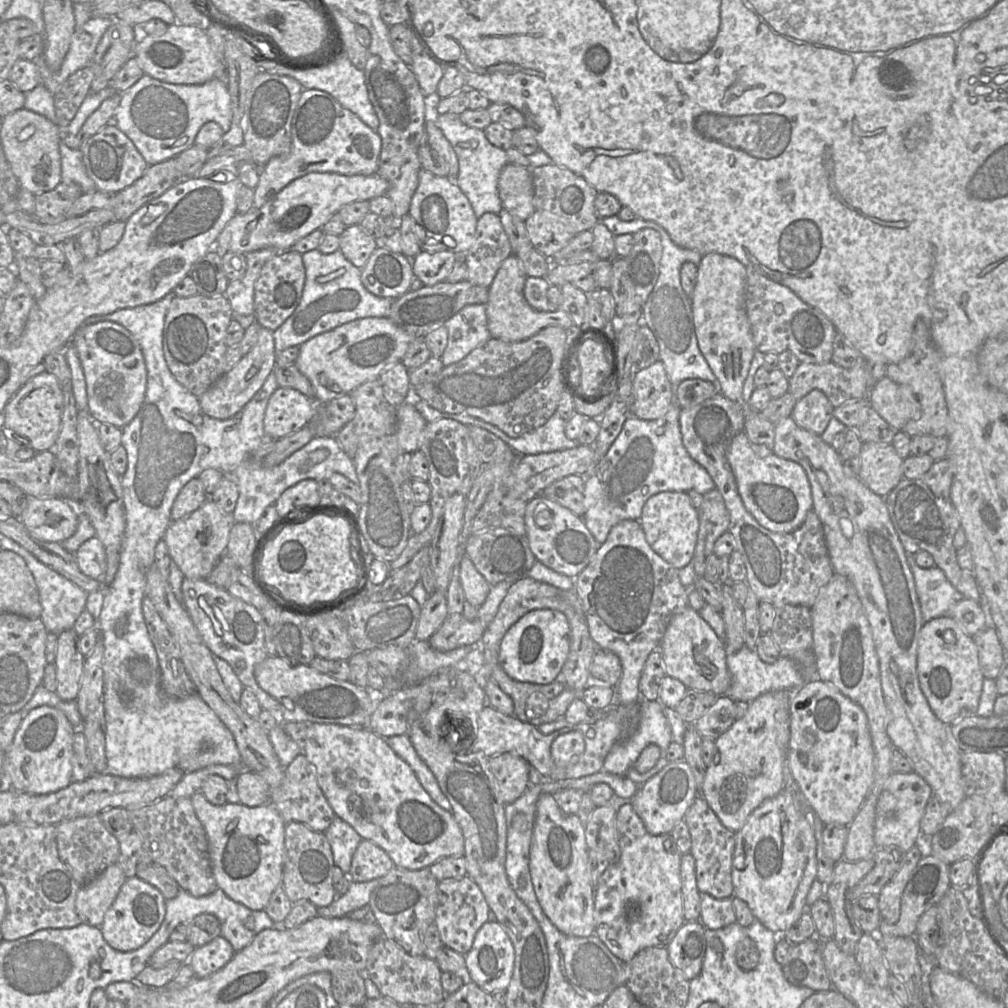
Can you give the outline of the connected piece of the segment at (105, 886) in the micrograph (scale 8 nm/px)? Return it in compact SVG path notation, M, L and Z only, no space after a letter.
M114 863L90 883L81 886L76 896L75 907L83 922L100 927L105 913L126 879L121 867Z

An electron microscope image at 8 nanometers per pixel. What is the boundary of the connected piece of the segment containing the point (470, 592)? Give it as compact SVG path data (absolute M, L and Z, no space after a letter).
M466 554L460 561L460 582L465 600L479 608L485 602L491 585Z

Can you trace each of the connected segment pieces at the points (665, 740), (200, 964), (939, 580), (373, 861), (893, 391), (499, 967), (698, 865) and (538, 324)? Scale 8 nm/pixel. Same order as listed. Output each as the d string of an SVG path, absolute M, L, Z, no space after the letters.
M640 701L636 728L612 747L604 760L603 770L626 776L627 771L634 768L636 760L648 745L657 745L660 756L666 756L672 742L671 727L661 702Z
M220 935L203 946L195 947L187 963L196 977L205 978L223 968L234 954L230 942Z
M907 553L907 560L914 576L924 623L946 615L955 603L964 598L939 567L920 567L913 553Z
M362 839L346 874L354 882L367 882L385 876L394 866L392 859L382 848L372 841Z
M886 375L868 394L872 408L896 431L902 431L910 420L921 417L921 404L908 385L894 382Z
M488 921L477 931L471 949L465 955L467 979L487 993L505 991L510 983L514 968L513 944L498 922Z
M697 796L684 816L691 837L690 853L695 860L696 882L701 894L716 899L734 897L732 862L735 849L735 833L727 829L709 807L703 797Z
M515 254L504 260L489 287L486 303L487 327L492 338L505 342L520 342L548 326L559 326L566 330L575 325L571 317L563 310L544 312L532 308L524 297L526 278L527 275Z

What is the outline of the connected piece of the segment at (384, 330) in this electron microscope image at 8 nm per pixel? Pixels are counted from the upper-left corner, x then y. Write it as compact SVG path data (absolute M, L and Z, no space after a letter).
M388 317L356 319L321 333L300 345L295 366L311 382L316 402L349 394L364 382L378 379L386 366L403 359L414 338Z

